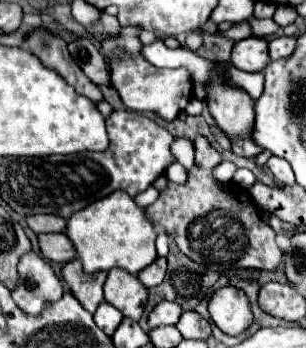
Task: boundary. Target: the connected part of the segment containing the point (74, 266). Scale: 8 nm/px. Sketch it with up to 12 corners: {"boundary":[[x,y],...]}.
{"boundary":[[79,260],[63,264],[63,280],[87,312],[103,302],[107,272],[85,274]]}

